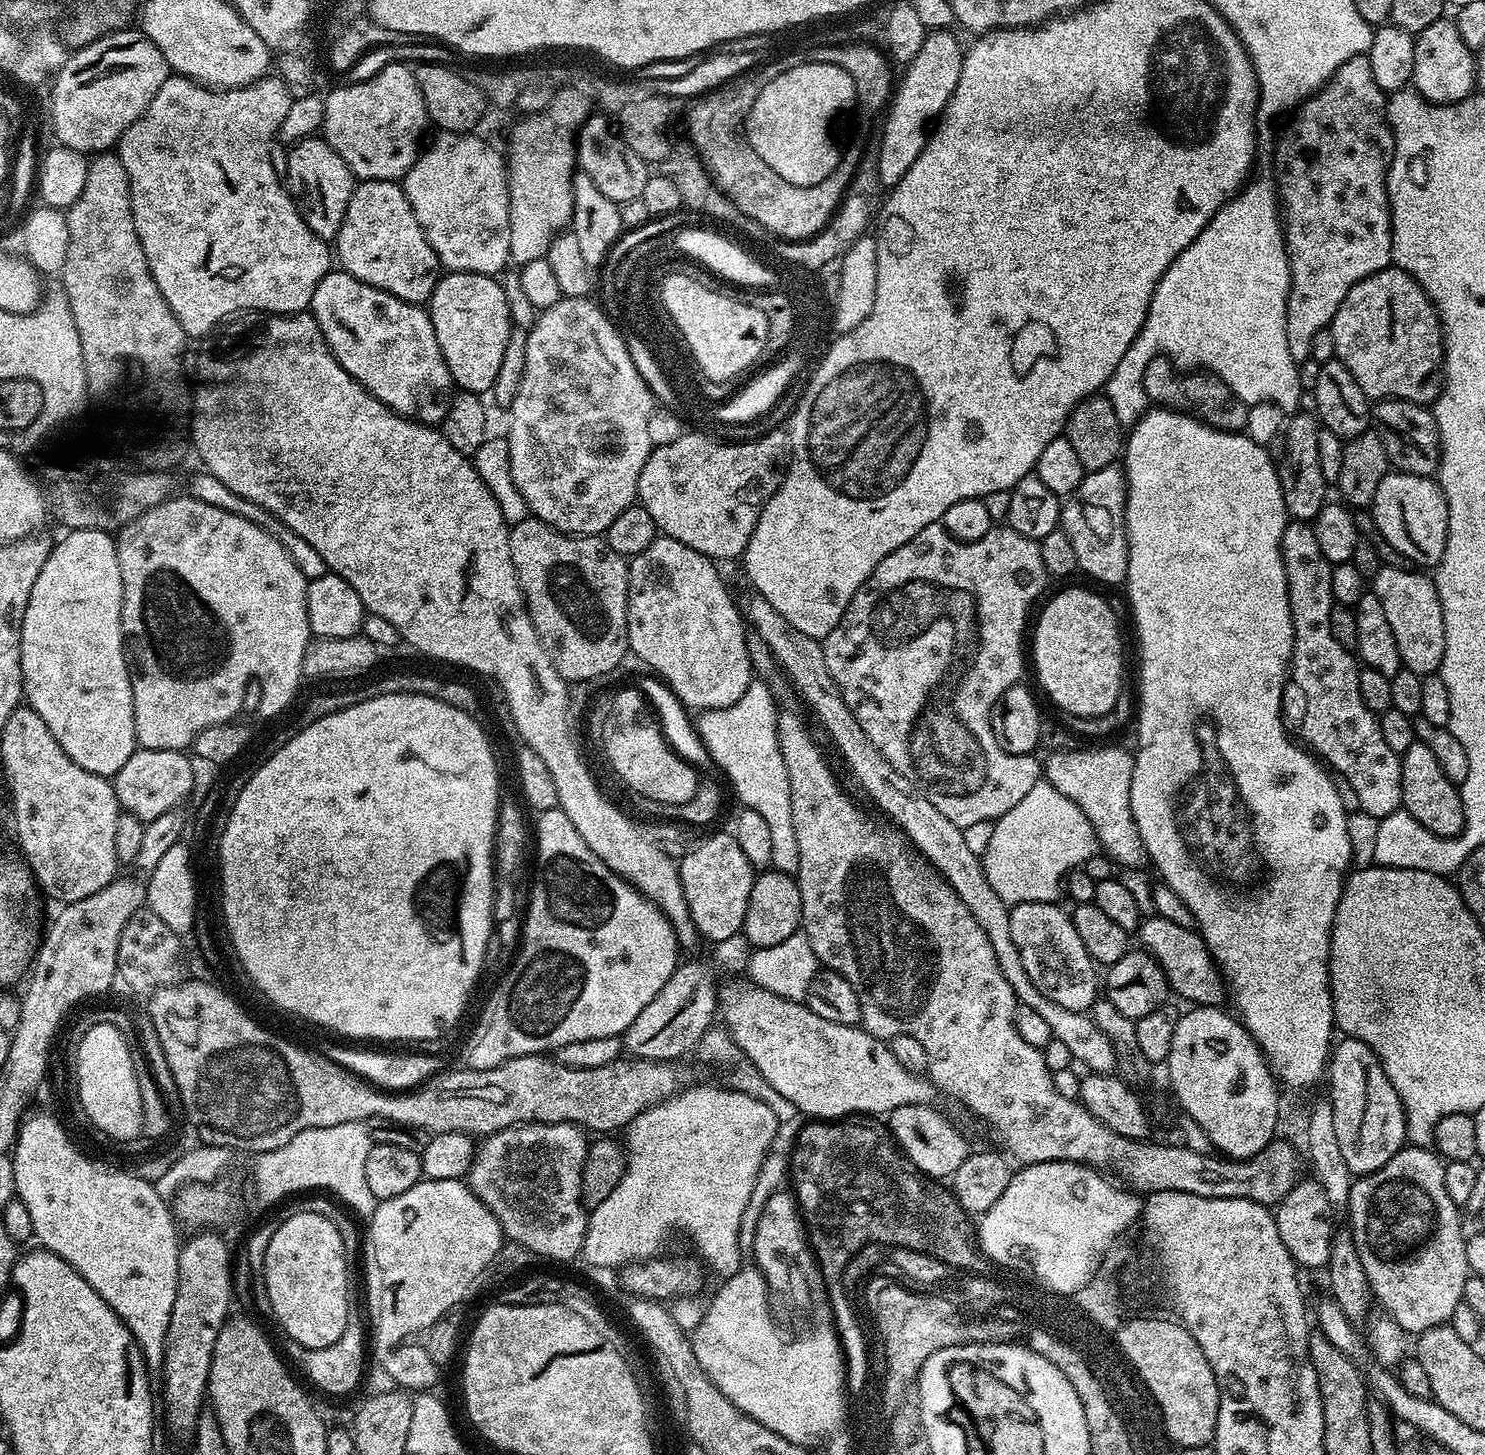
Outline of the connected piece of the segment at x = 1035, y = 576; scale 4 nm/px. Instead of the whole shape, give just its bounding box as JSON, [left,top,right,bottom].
[822,522,1049,828]

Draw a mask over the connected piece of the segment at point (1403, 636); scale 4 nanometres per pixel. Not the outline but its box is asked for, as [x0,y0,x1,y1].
[1370,566,1448,678]

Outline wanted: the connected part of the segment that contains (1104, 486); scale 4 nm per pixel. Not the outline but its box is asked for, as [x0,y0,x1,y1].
[1059,464,1128,585]

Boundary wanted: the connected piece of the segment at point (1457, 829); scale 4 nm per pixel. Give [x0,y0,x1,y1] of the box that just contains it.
[1400,743,1464,838]

